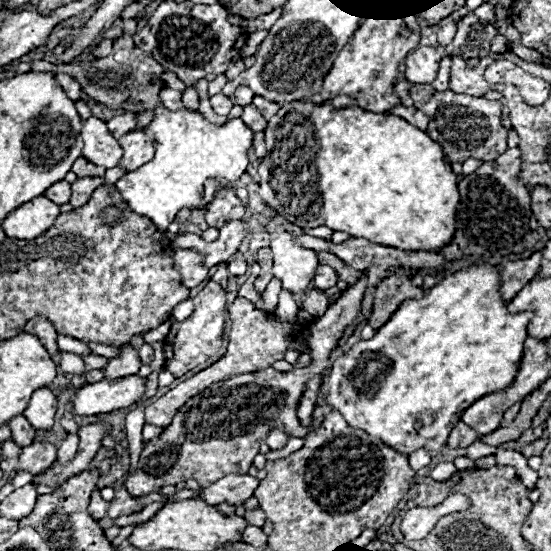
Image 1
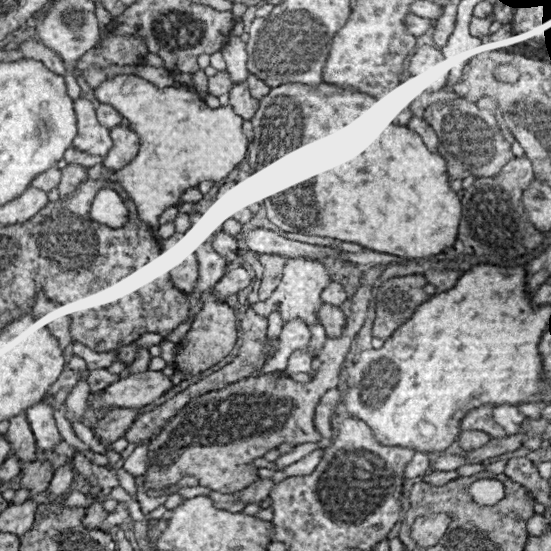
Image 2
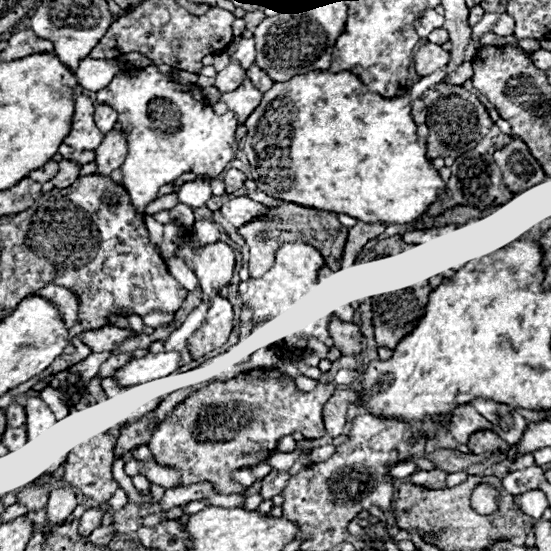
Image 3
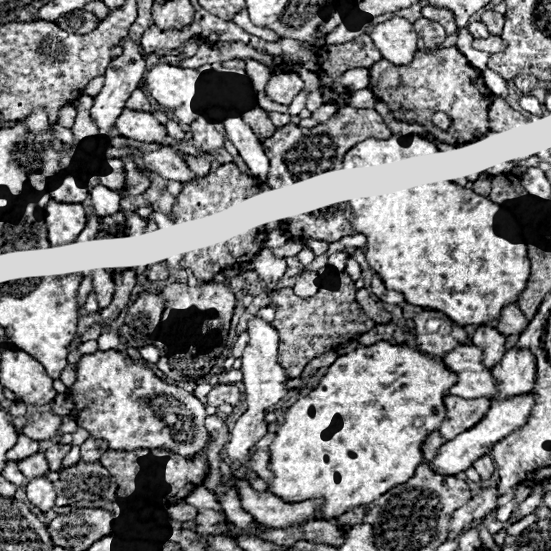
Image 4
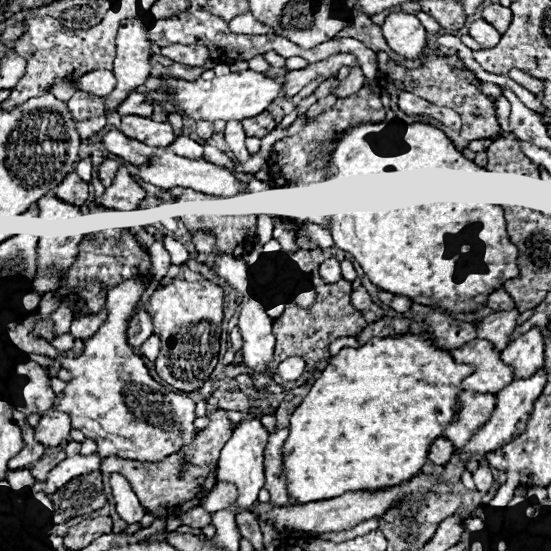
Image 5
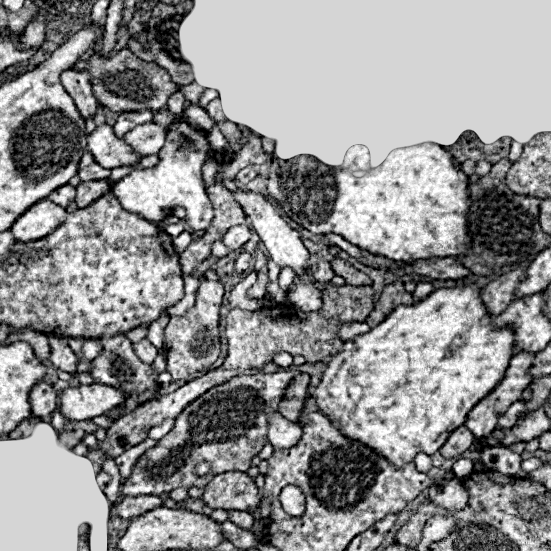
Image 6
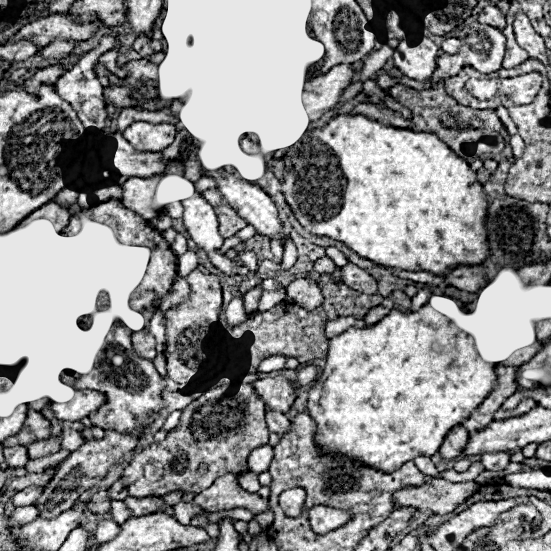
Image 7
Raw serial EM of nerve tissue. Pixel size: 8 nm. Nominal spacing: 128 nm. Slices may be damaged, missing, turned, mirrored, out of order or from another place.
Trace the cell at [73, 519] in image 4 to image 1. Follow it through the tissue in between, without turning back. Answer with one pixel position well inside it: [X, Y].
[98, 508]

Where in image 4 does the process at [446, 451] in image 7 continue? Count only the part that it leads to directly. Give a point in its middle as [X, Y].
[433, 444]

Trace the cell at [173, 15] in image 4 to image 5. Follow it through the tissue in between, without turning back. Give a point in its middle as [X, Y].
[170, 7]

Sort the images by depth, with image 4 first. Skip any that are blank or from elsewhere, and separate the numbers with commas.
4, 5, 7, 6, 1, 2, 3

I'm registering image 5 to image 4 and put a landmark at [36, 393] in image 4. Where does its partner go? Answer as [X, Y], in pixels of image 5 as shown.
[34, 396]

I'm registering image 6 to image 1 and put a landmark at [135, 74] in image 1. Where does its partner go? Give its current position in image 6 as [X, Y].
[135, 74]

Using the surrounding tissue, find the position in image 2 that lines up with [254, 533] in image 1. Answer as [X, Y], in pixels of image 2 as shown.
[259, 542]

